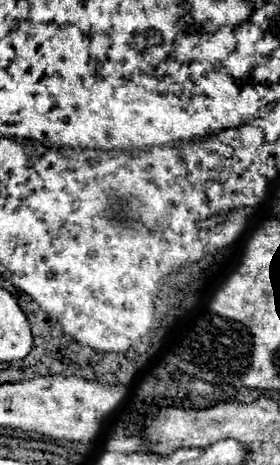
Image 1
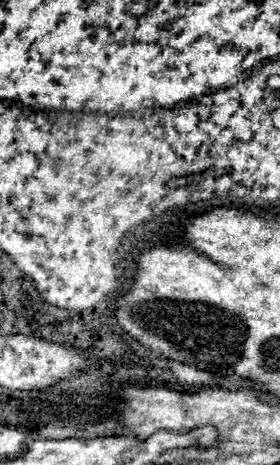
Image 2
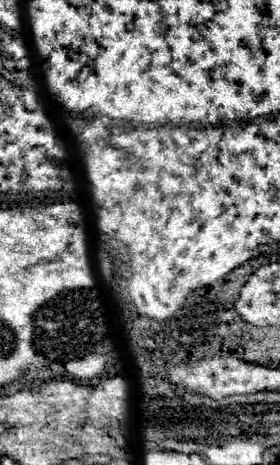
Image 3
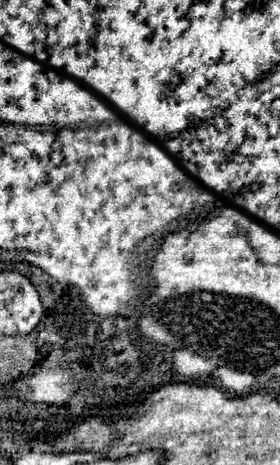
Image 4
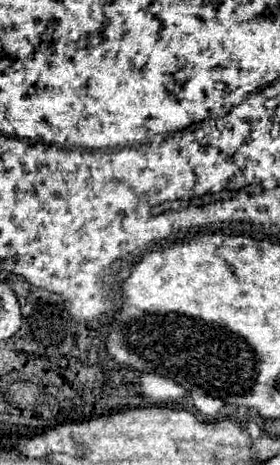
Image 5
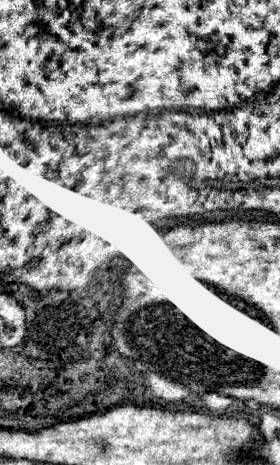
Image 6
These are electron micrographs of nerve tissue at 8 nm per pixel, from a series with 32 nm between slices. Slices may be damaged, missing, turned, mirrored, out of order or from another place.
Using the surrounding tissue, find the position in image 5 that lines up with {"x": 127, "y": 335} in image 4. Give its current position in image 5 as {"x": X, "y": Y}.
{"x": 100, "y": 351}

